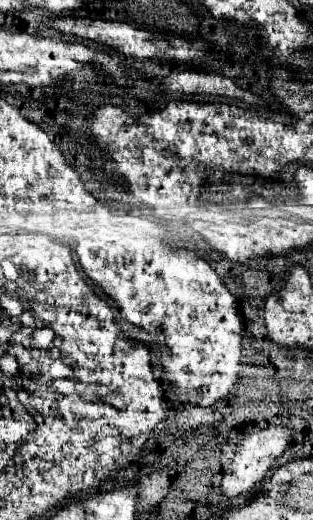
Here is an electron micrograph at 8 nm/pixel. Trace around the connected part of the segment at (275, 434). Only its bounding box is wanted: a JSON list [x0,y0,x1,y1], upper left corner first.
[220,425,292,501]

